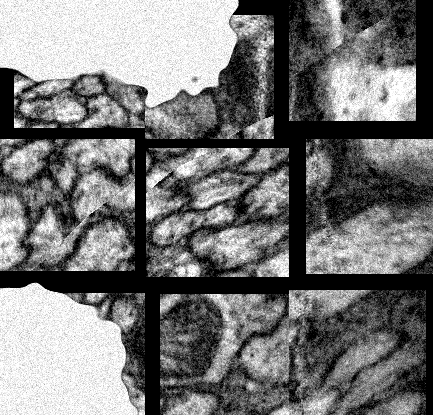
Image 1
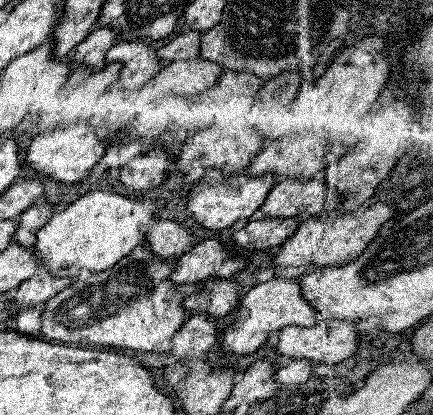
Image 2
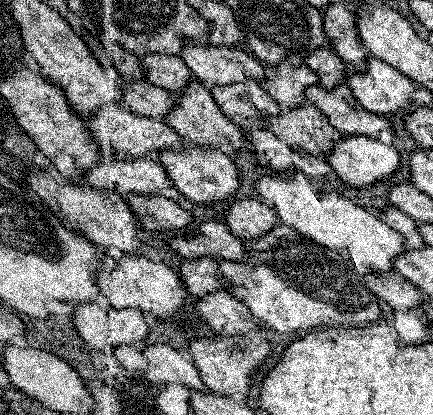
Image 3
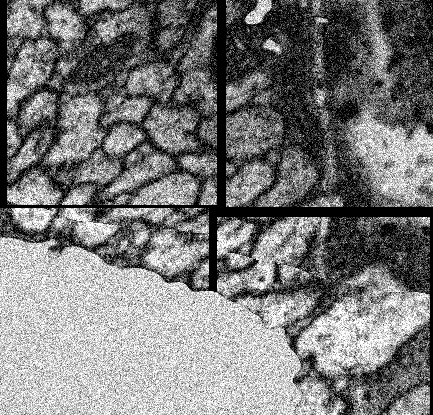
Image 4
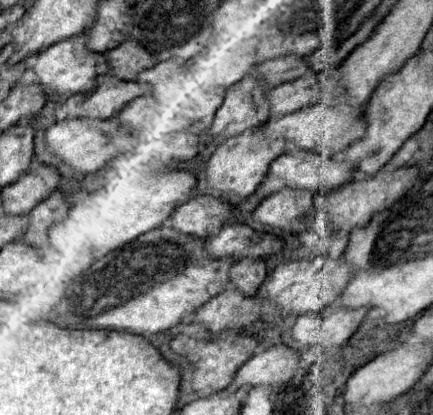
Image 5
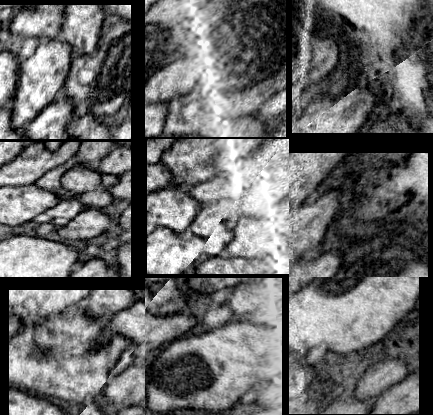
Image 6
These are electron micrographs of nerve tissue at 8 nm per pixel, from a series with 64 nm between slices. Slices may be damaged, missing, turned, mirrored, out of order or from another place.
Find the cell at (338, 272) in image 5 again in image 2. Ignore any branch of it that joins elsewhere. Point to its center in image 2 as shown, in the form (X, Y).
(278, 304)

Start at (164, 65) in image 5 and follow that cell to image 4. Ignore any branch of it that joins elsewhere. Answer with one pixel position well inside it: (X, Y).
(78, 135)

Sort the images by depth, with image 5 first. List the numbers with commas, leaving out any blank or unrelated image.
5, 3, 2, 6, 1, 4

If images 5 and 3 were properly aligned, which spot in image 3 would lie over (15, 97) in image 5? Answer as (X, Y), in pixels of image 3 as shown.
(421, 116)

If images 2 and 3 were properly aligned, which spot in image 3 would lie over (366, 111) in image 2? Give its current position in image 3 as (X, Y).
(54, 89)

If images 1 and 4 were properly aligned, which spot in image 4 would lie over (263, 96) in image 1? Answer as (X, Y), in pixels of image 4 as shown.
(324, 105)

